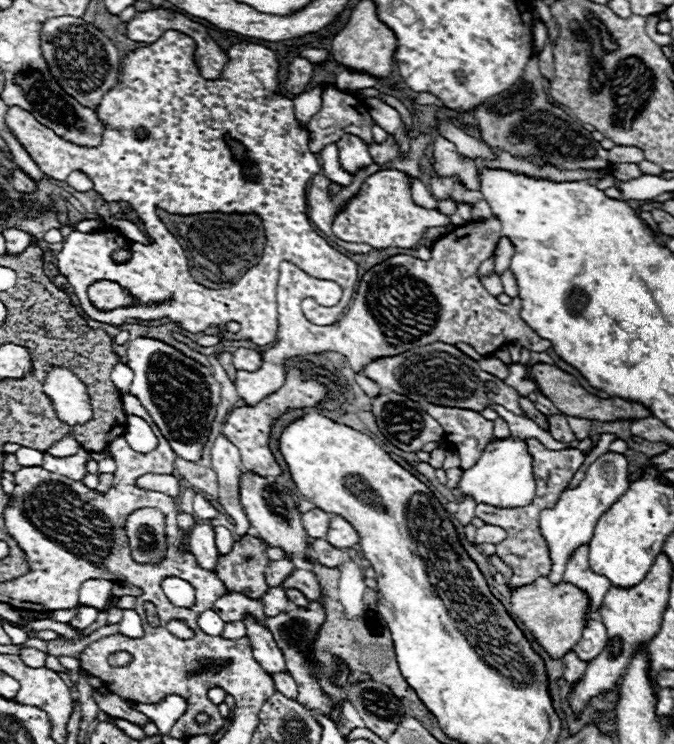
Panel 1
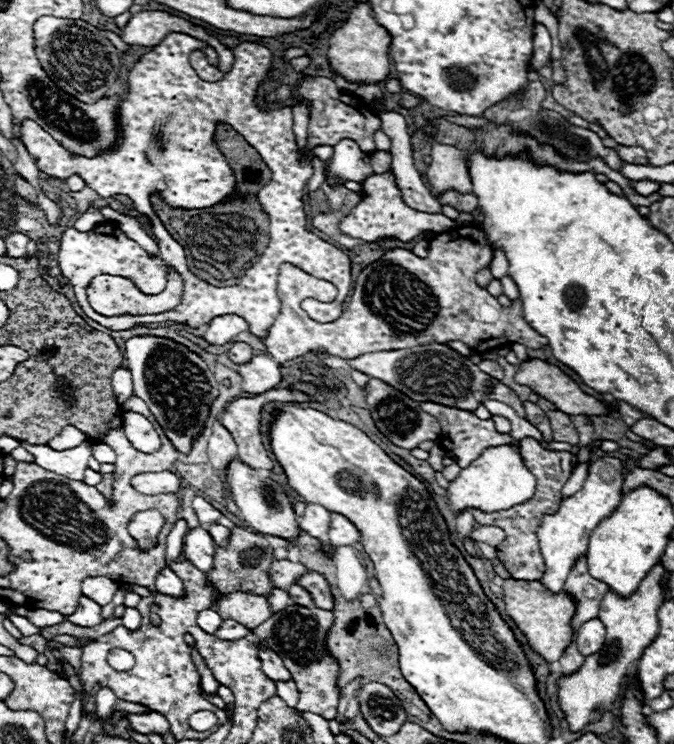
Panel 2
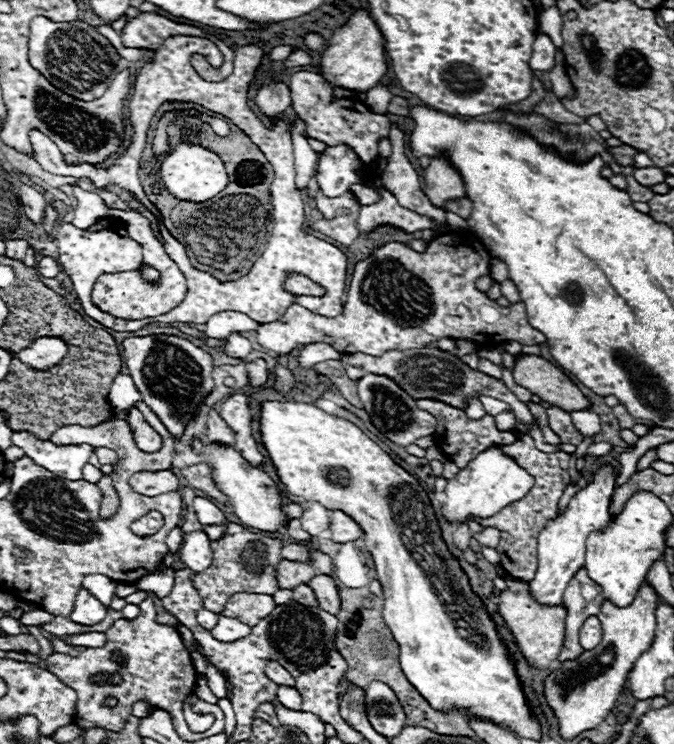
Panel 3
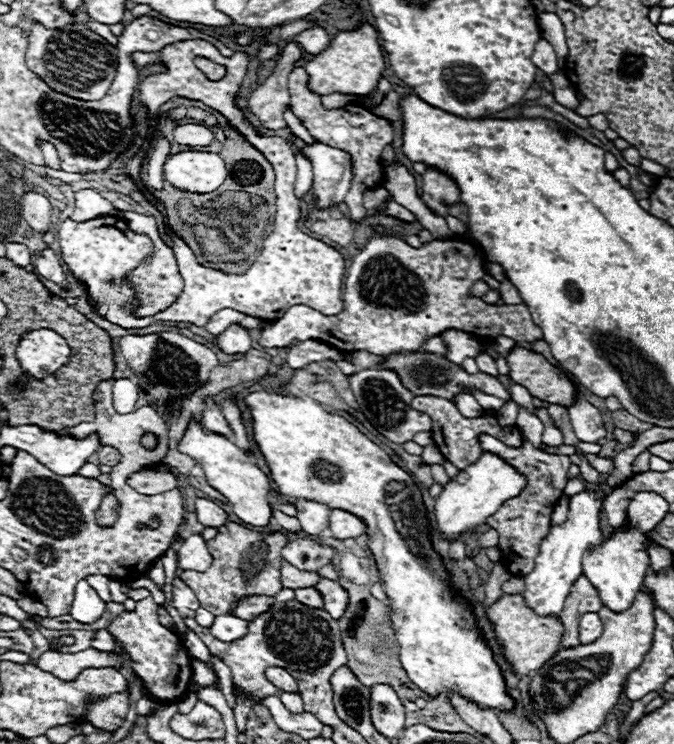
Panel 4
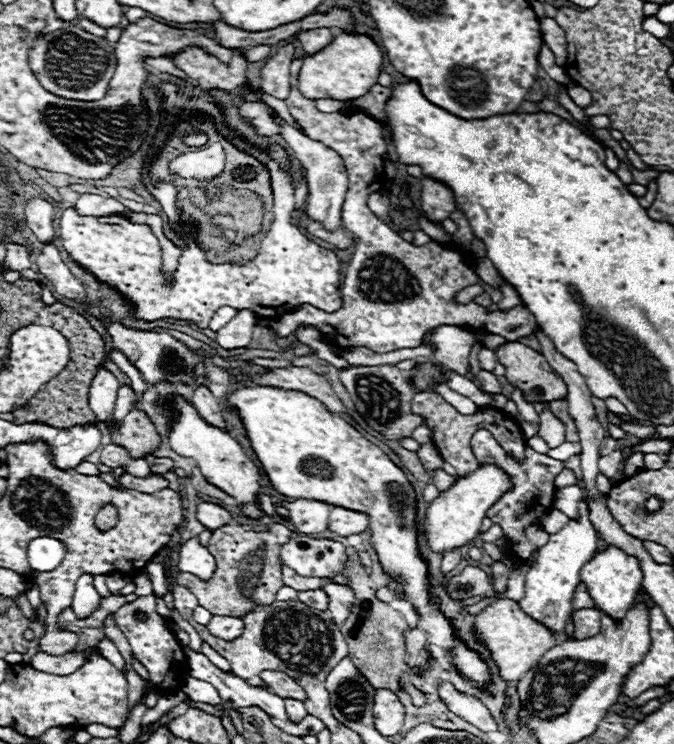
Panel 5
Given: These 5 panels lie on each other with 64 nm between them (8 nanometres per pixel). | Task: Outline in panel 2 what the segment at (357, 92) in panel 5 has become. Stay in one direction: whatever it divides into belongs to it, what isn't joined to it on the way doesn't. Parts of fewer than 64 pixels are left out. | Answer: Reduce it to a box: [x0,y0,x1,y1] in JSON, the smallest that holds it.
[328,4,390,84]

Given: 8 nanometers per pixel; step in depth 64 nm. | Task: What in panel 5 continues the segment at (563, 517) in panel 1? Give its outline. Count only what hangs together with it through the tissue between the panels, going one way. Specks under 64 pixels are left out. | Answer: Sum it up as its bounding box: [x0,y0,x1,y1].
[520,500,598,634]

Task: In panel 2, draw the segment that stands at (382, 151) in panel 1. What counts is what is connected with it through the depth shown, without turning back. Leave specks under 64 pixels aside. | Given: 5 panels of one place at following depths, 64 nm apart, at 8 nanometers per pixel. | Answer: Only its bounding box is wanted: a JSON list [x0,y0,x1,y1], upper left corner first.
[370,152,390,174]

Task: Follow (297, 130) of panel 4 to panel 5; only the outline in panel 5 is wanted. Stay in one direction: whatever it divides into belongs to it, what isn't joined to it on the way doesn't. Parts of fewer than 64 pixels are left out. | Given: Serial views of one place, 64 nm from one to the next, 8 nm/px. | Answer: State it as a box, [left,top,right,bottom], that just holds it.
[262,94,298,128]

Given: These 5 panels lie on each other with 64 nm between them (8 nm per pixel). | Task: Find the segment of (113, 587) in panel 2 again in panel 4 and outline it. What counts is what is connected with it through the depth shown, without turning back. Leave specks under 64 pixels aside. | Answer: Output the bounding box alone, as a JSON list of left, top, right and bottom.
[88,574,111,602]

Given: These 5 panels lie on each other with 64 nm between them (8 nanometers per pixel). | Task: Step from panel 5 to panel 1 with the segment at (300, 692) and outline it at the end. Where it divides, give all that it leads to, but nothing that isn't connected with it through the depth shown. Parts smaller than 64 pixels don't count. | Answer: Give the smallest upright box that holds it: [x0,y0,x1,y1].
[244,618,286,676]

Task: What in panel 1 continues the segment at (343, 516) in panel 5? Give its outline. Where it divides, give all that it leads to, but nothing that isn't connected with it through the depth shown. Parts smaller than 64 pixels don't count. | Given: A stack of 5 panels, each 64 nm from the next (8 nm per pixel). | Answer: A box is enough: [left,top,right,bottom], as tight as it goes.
[326,516,360,548]

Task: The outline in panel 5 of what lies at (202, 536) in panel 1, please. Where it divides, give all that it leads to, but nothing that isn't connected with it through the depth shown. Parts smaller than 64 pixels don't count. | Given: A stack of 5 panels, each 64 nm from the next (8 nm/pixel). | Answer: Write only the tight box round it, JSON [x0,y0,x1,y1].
[176,538,216,580]

